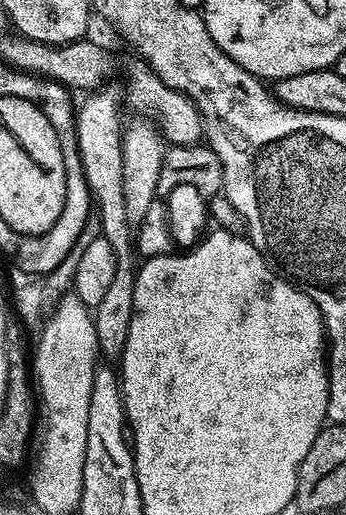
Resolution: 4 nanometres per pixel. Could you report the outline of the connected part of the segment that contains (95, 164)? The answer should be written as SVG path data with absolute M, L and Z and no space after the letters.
M92 91L78 105L75 113L75 133L79 143L79 157L83 173L91 191L94 207L99 212L101 234L113 246L115 269L111 285L93 310L95 333L102 355L122 357L125 338L129 336L129 322L133 318L133 290L137 271L137 249L133 243L133 224L125 210L125 182L123 181L123 138L119 120L119 100L111 92Z

